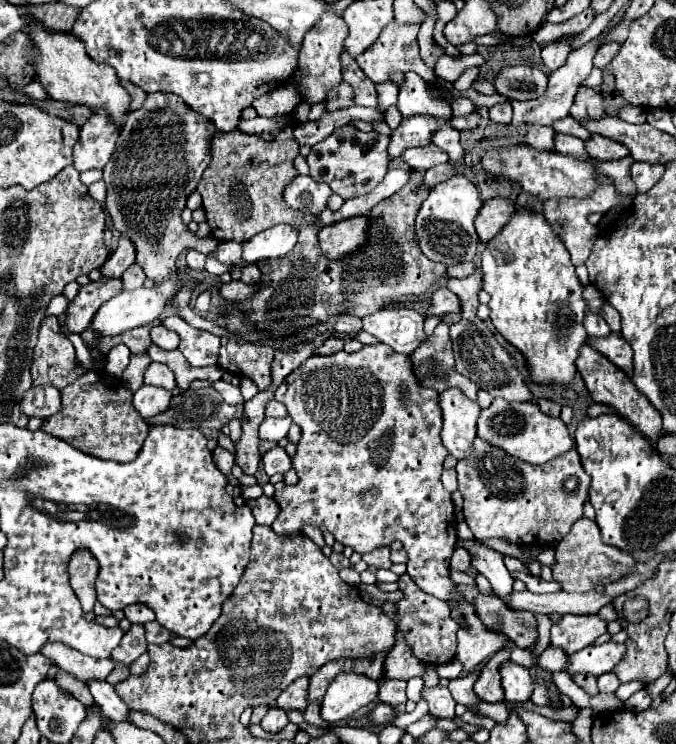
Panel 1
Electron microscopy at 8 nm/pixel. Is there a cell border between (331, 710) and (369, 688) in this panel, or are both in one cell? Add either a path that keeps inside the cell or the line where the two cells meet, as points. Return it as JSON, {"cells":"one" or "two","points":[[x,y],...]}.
{"cells":"one","points":[[333,714]]}

